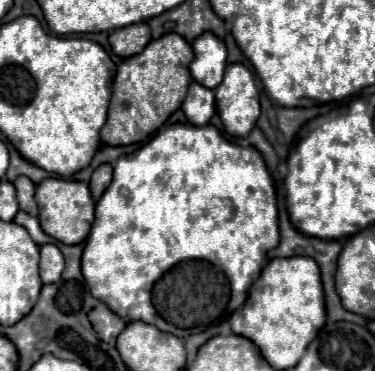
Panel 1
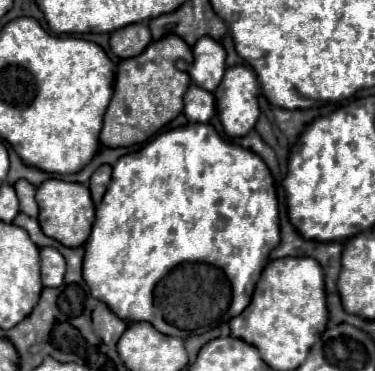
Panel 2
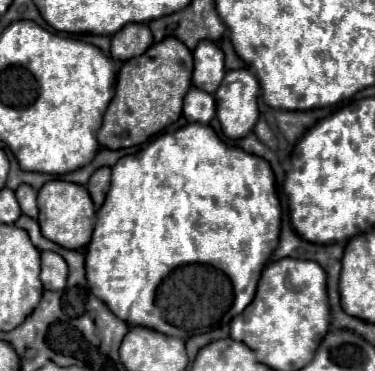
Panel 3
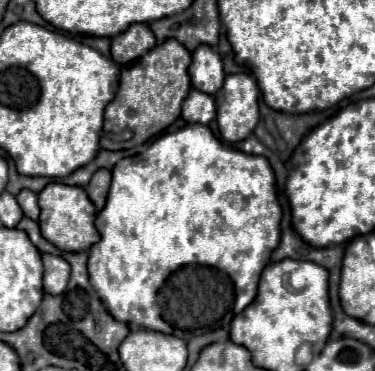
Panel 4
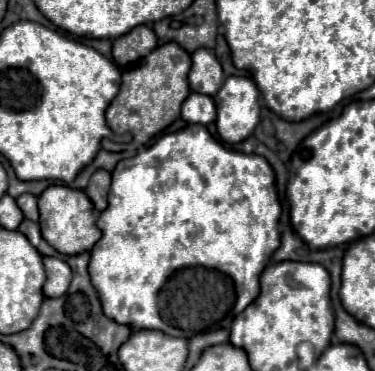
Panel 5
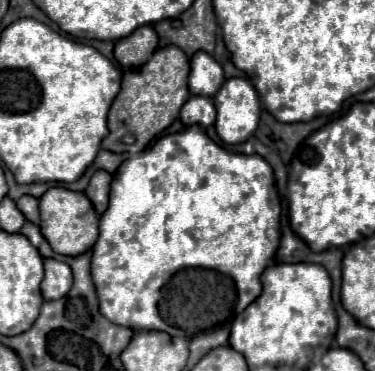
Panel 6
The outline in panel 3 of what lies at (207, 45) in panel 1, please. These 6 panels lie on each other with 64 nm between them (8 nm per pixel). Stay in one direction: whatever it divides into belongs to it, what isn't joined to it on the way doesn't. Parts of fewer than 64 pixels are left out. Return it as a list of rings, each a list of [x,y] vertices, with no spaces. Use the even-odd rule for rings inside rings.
[[[202,40],[194,50],[194,70],[192,70],[192,84],[208,94],[214,94],[224,78],[224,54],[222,50]]]

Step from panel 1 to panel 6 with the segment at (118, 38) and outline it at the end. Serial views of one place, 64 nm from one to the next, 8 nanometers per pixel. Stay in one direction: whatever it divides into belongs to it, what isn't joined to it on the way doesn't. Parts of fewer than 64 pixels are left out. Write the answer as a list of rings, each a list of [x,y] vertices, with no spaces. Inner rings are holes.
[[[140,26],[132,36],[116,42],[114,56],[126,68],[138,68],[146,64],[152,52],[158,48],[158,34],[152,26]]]

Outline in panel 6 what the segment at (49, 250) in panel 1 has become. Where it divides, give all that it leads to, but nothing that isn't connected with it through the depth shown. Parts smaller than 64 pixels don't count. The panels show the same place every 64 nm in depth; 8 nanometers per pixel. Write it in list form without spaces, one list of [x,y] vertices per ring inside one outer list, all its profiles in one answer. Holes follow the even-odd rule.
[[[48,258],[44,260],[44,280],[40,284],[44,300],[60,300],[72,288],[72,270],[68,264]]]

